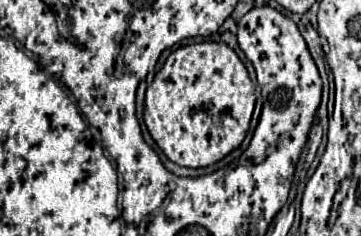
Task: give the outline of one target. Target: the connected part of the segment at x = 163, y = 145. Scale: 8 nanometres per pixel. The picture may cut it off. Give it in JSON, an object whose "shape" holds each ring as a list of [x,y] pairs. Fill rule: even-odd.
{"shape":[[[199,42],[173,50],[147,88],[143,120],[165,156],[187,168],[219,162],[245,138],[255,108],[255,88],[239,56],[223,42]]]}

